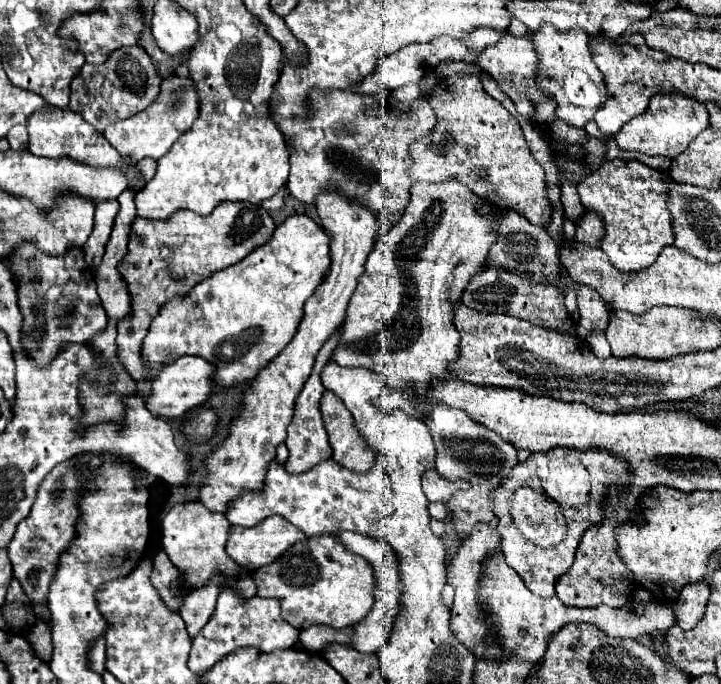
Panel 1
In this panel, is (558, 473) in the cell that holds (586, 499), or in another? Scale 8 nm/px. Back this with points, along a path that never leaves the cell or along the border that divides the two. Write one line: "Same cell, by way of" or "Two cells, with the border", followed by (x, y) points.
Same cell, by way of (563, 495)

